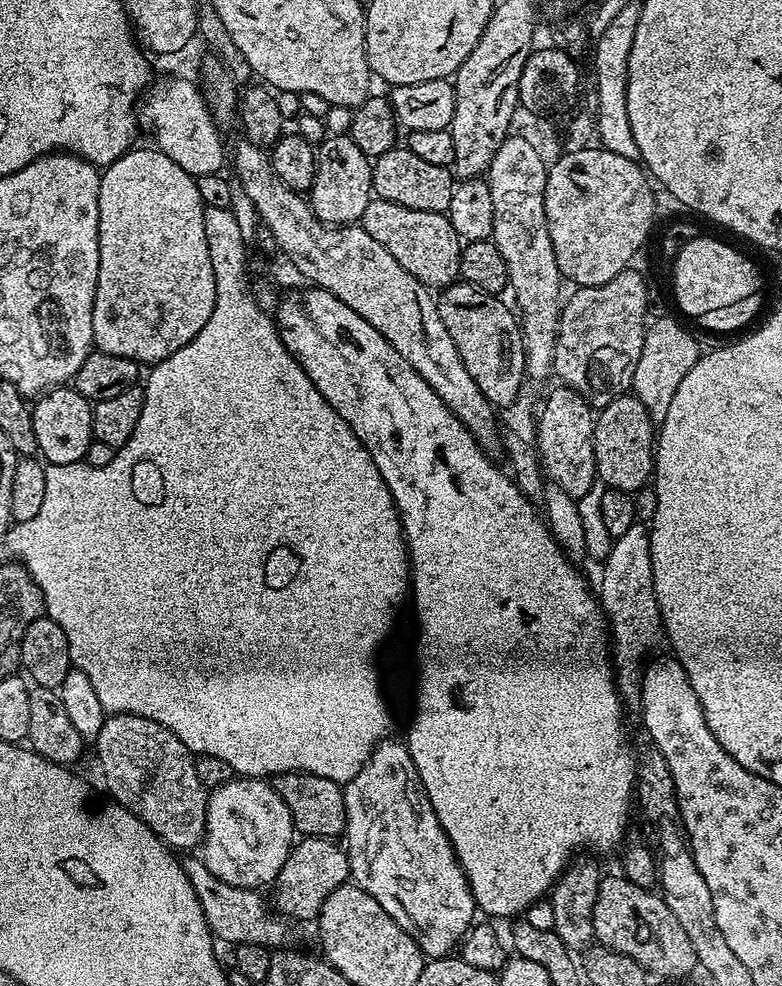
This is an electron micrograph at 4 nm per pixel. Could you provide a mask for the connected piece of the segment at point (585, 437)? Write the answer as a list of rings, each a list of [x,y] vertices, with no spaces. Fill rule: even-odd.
[[[559,387],[545,398],[544,409],[538,412],[534,447],[538,453],[538,464],[544,467],[547,479],[578,501],[598,478],[592,441],[592,431],[596,425],[594,409],[574,389]]]

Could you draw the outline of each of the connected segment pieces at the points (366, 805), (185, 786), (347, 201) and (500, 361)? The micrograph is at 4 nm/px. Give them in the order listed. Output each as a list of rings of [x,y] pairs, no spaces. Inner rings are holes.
[[[392,739],[381,740],[362,770],[354,774],[349,784],[343,785],[348,823],[348,871],[354,883],[366,890],[366,894],[370,894],[370,898],[374,898],[374,902],[378,902],[378,906],[382,906],[414,942],[418,942],[425,957],[439,958],[457,951],[460,941],[477,919],[478,909],[450,838],[442,830],[438,814],[434,814],[434,806],[430,806],[430,798],[418,778],[407,743],[400,741],[399,744]]]
[[[117,712],[105,717],[102,730],[96,735],[94,747],[108,788],[107,795],[115,803],[146,822],[146,826],[150,826],[150,830],[154,830],[154,834],[158,834],[158,838],[162,838],[173,850],[192,848],[195,844],[197,847],[203,841],[210,792],[202,782],[198,782],[196,756],[182,742],[182,738],[178,738],[178,734],[166,730],[166,726],[150,718]]]
[[[329,135],[317,151],[315,180],[308,191],[312,212],[329,226],[350,226],[357,223],[373,197],[371,159],[355,145],[351,136]]]
[[[457,282],[439,293],[436,309],[478,390],[497,409],[505,410],[521,399],[520,387],[526,383],[526,375],[521,321],[500,299],[499,295],[478,290],[472,284]]]

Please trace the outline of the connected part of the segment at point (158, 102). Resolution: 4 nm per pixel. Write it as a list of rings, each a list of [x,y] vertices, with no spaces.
[[[164,80],[161,84],[153,83],[150,91],[147,93],[146,99],[142,104],[142,112],[148,115],[148,124],[152,127],[152,136],[155,147],[166,153],[170,158],[174,158],[174,162],[178,162],[178,166],[182,166],[182,170],[186,170],[186,174],[194,177],[210,176],[215,177],[216,171],[226,164],[226,148],[224,152],[224,144],[220,141],[220,132],[216,129],[218,123],[217,117],[213,115],[205,95],[199,87],[196,88],[188,80]]]

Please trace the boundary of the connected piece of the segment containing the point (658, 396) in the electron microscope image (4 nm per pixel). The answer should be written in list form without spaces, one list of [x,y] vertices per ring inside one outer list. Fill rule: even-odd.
[[[656,320],[647,325],[642,342],[642,358],[638,358],[632,371],[630,392],[638,398],[638,402],[642,402],[642,406],[646,406],[646,414],[650,414],[653,425],[664,423],[670,402],[678,391],[682,378],[690,374],[701,355],[699,342],[678,321]]]

